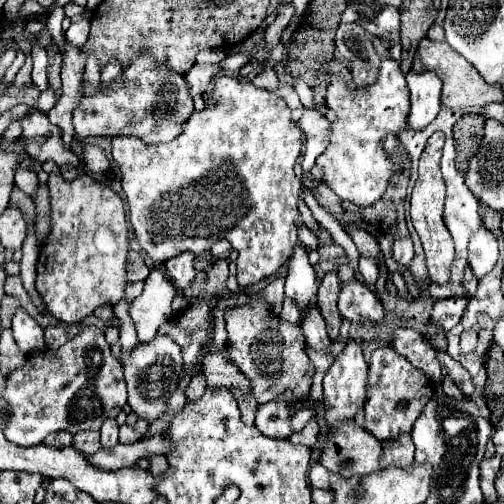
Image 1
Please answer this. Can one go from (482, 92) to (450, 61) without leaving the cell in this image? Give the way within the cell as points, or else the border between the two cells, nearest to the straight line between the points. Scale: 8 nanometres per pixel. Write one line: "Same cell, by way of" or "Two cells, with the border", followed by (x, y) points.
Same cell, by way of (464, 79)

